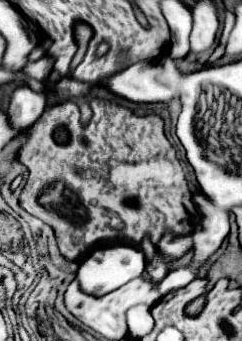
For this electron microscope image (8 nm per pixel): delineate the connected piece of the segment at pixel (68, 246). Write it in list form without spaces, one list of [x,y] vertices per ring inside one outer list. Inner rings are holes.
[[[92,100],[90,108],[92,118],[88,126],[80,124],[78,106],[74,102],[66,102],[46,110],[44,116],[30,128],[30,138],[18,156],[30,170],[28,184],[20,194],[20,206],[54,228],[60,252],[68,260],[80,260],[96,242],[102,240],[124,238],[140,244],[142,238],[150,234],[150,240],[156,244],[166,232],[176,232],[178,236],[190,234],[192,212],[186,210],[186,206],[192,204],[192,194],[184,180],[182,168],[178,166],[180,162],[174,156],[174,148],[164,136],[162,118],[136,116],[130,110],[106,100]],[[58,124],[62,124],[68,132],[66,142],[56,142],[52,138]],[[154,156],[164,156],[176,164],[174,176],[178,178],[180,172],[180,180],[158,188],[142,186],[142,196],[132,196],[126,194],[126,190],[110,188],[106,184],[108,170],[102,174],[102,166],[108,166],[108,160],[140,162]]]

